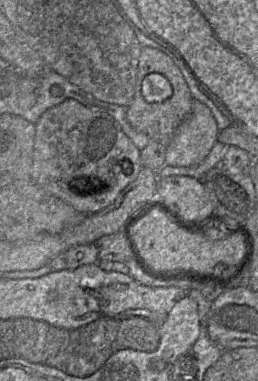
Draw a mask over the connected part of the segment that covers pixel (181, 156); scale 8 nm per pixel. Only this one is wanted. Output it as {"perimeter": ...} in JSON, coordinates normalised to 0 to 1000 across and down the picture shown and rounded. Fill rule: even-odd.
{"perimeter":[[[748,257],[736,302],[690,333],[643,388],[640,430],[729,438],[779,428],[841,373],[845,349],[814,286]]]}

